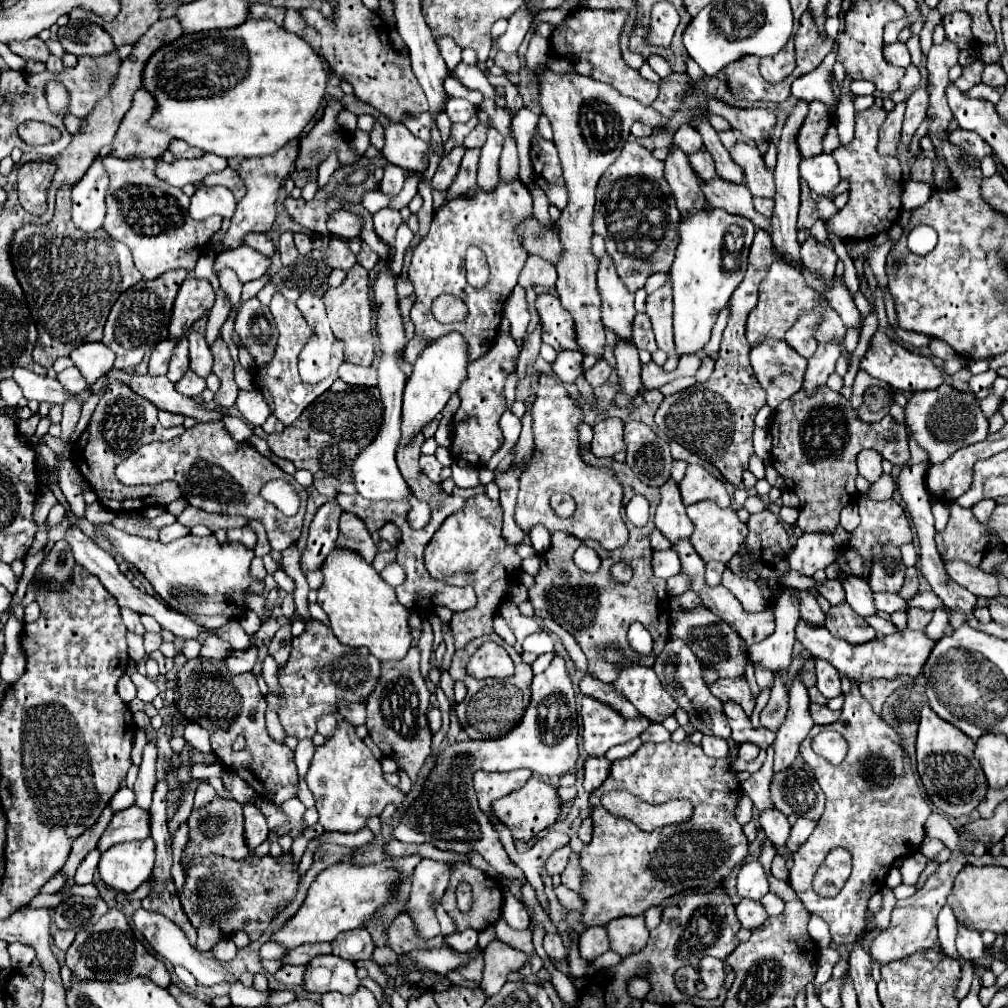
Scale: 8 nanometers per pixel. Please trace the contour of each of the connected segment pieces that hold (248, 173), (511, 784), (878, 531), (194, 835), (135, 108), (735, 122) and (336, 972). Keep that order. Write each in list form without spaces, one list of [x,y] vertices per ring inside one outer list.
[[[289,141],[283,149],[279,149],[275,155],[265,155],[265,157],[257,157],[257,159],[229,159],[229,167],[233,167],[239,177],[245,181],[247,185],[247,195],[237,203],[237,211],[231,219],[231,227],[223,239],[225,247],[239,247],[243,245],[243,237],[247,233],[265,233],[271,229],[271,225],[275,223],[275,201],[277,201],[277,193],[281,187],[281,181],[291,173],[291,167],[295,163],[299,155],[299,141]]]
[[[517,769],[517,771],[509,771],[509,773],[483,773],[483,771],[475,773],[473,781],[475,781],[475,791],[477,791],[481,811],[495,819],[491,803],[495,799],[501,799],[501,797],[521,789],[529,777],[531,777],[529,769]]]
[[[893,499],[887,501],[861,501],[861,523],[851,533],[847,549],[855,549],[865,557],[865,577],[871,567],[871,549],[873,545],[905,545],[911,543],[911,527],[907,515],[899,503]]]
[[[215,797],[209,805],[203,809],[195,809],[191,813],[191,819],[187,821],[189,825],[189,845],[183,855],[209,855],[209,853],[219,853],[231,859],[243,859],[247,857],[249,849],[245,845],[243,837],[243,807],[237,801],[227,801],[221,797]]]
[[[139,89],[133,97],[133,105],[119,125],[111,156],[125,160],[159,159],[169,149],[173,139],[167,133],[147,127],[147,119],[155,113],[155,109],[157,99],[147,89]]]
[[[709,99],[709,111],[715,115],[721,115],[729,121],[729,125],[735,131],[741,131],[747,139],[755,141],[761,155],[767,153],[769,143],[773,141],[773,127],[775,127],[775,115],[771,111],[763,109],[737,109],[729,107],[717,99]]]
[[[319,955],[315,957],[305,971],[305,983],[303,989],[309,993],[327,993],[327,991],[337,991],[343,995],[353,995],[359,987],[369,989],[379,1005],[385,1001],[383,989],[377,981],[373,979],[359,979],[355,975],[355,965],[353,961],[341,959],[337,955]]]

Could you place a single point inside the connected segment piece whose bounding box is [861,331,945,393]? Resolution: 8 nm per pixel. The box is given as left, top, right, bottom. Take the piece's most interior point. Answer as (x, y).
(886, 360)

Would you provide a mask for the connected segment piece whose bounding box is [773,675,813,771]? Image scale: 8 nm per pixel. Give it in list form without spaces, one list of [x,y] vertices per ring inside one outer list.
[[[797,675],[791,683],[789,683],[789,711],[787,711],[787,719],[779,725],[777,733],[775,733],[775,771],[783,771],[789,769],[795,761],[795,757],[799,755],[799,745],[801,741],[807,737],[807,733],[813,727],[811,715],[807,713],[809,709],[809,695],[807,695],[807,687],[803,685],[801,677]]]

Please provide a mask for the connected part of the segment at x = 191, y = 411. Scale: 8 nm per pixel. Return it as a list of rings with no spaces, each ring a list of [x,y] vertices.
[[[113,369],[107,377],[101,377],[95,385],[91,385],[91,391],[99,391],[103,385],[111,381],[123,381],[127,383],[135,393],[157,405],[157,409],[169,411],[169,413],[179,413],[183,417],[193,417],[199,423],[209,423],[209,421],[221,421],[225,417],[223,411],[217,409],[207,409],[205,405],[197,403],[195,399],[189,399],[175,391],[175,385],[163,375],[163,377],[151,377],[151,375],[133,375],[125,371]]]

